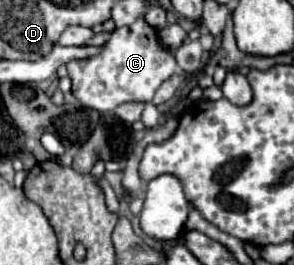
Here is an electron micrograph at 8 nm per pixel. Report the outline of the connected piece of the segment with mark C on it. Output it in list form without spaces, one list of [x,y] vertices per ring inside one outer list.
[[[139,18],[131,26],[115,28],[111,38],[103,44],[103,50],[95,58],[73,60],[67,64],[69,78],[73,82],[75,98],[97,112],[111,112],[125,102],[151,102],[155,90],[179,72],[175,56],[163,48],[157,32]]]

